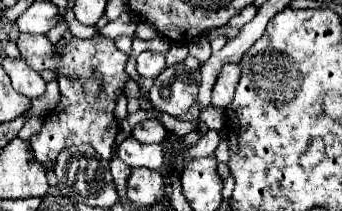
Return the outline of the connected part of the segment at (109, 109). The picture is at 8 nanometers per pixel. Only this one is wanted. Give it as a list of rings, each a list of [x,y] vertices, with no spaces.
[[[22,34],[17,38],[17,48],[21,56],[27,60],[27,64],[37,70],[53,70],[57,74],[61,100],[55,106],[53,112],[49,112],[43,120],[43,128],[39,134],[35,134],[29,142],[33,148],[33,154],[37,162],[47,166],[55,166],[57,154],[63,148],[69,148],[73,144],[89,144],[97,150],[99,156],[105,160],[111,160],[113,148],[115,148],[115,136],[119,122],[113,116],[117,98],[125,92],[125,82],[129,80],[125,72],[127,54],[119,52],[111,38],[105,38],[97,34],[91,40],[79,40],[73,38],[65,46],[61,46],[55,52],[55,46],[49,42],[46,35]]]

